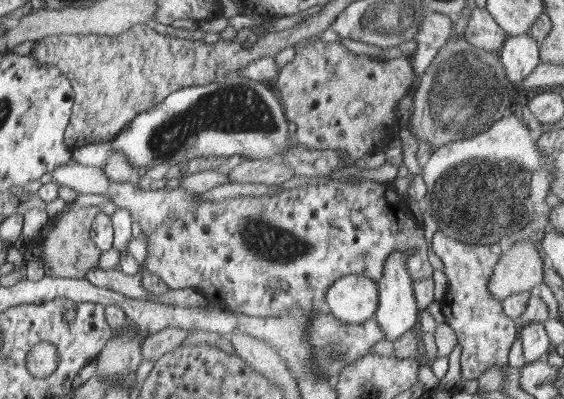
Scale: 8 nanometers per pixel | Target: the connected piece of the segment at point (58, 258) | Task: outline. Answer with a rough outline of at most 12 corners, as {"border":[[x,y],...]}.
{"border":[[99,206],[51,217],[36,238],[46,276],[83,279],[101,249]]}

